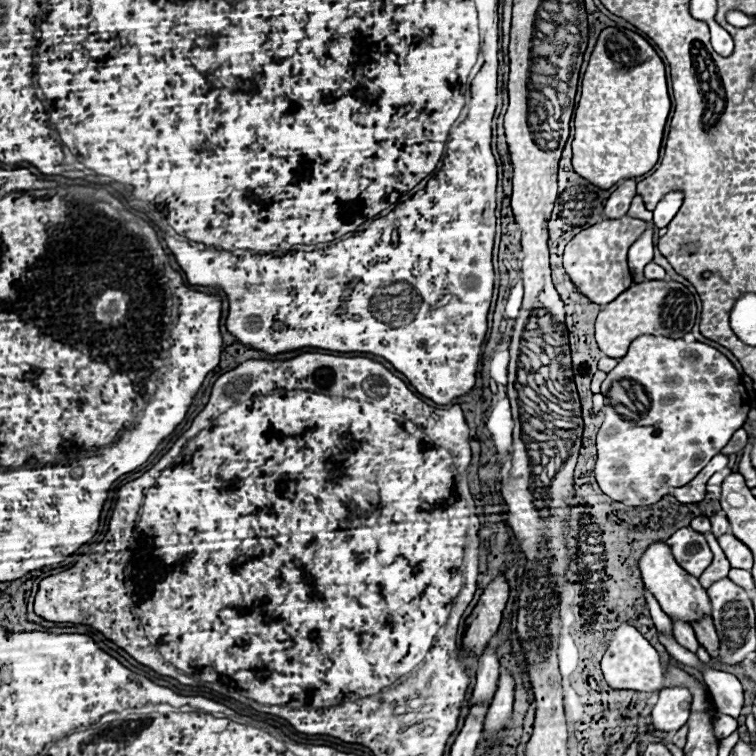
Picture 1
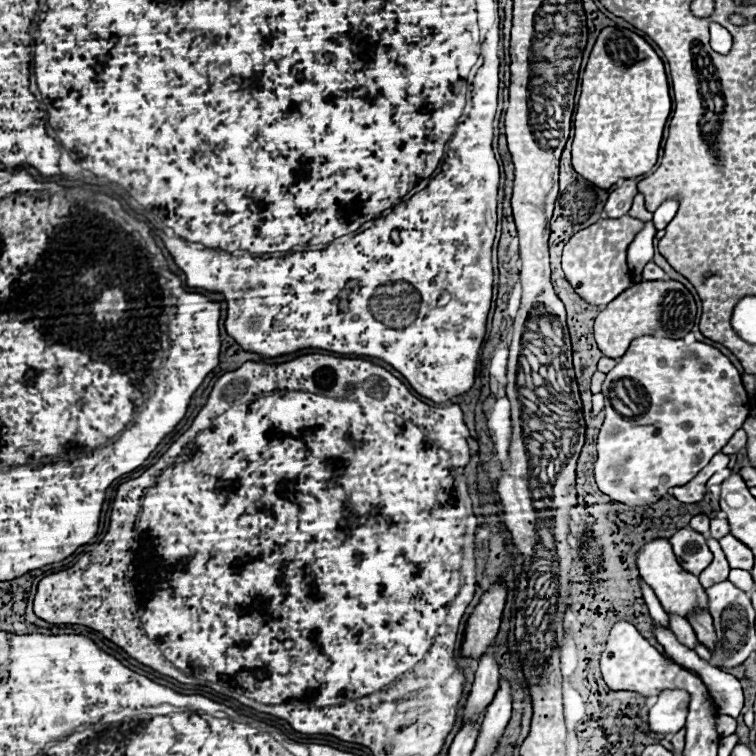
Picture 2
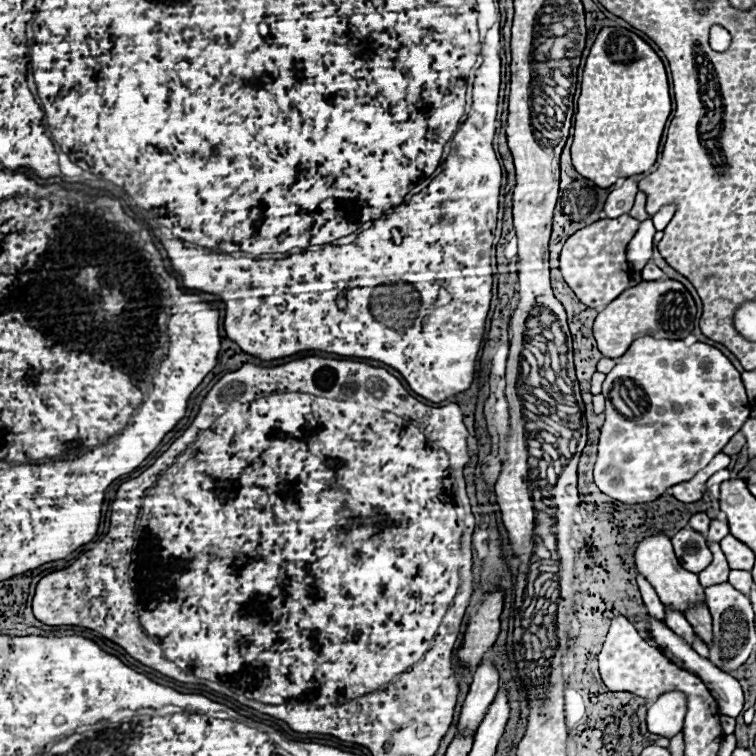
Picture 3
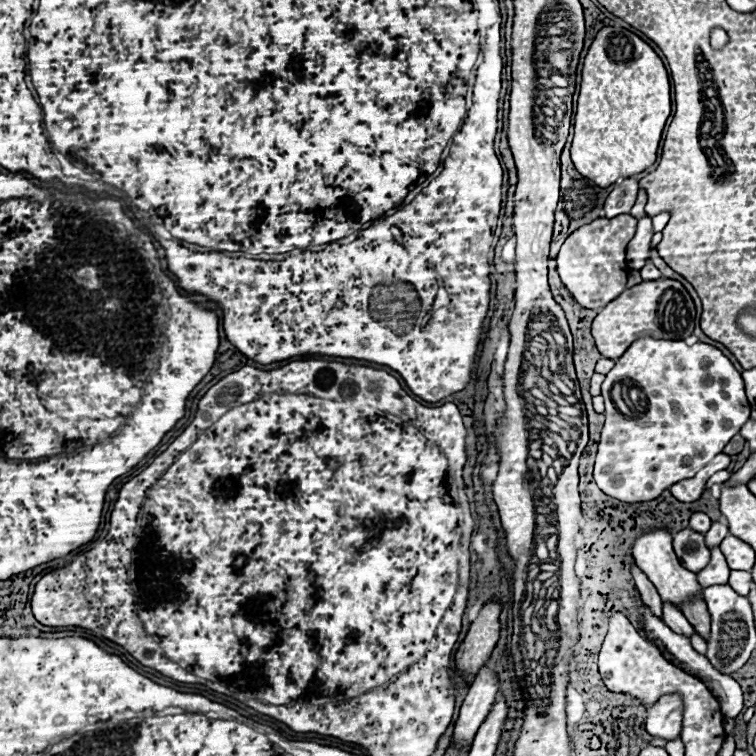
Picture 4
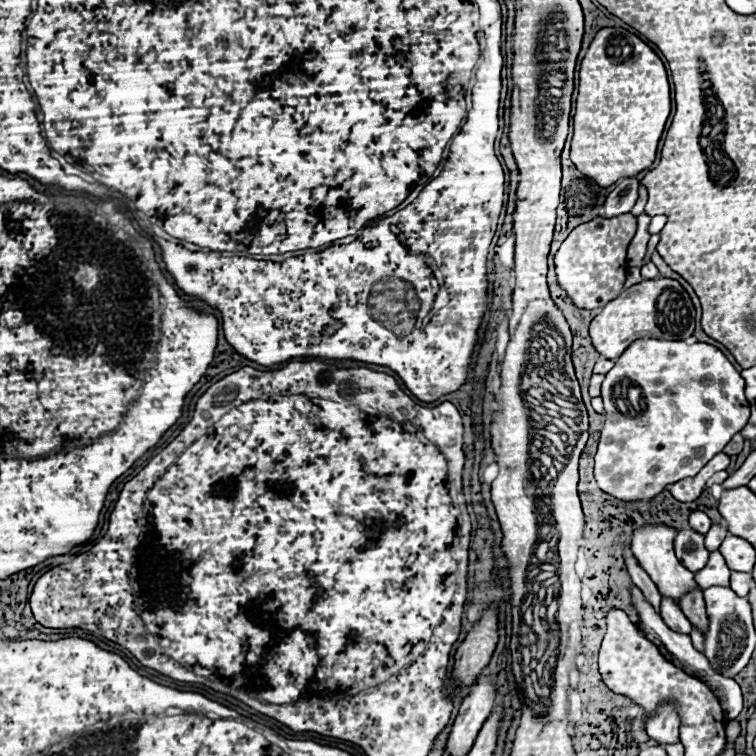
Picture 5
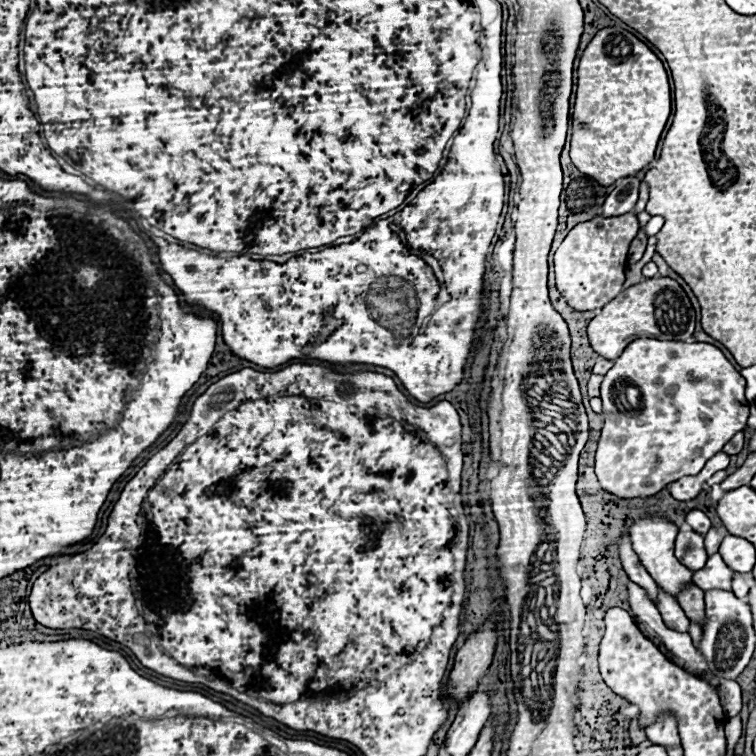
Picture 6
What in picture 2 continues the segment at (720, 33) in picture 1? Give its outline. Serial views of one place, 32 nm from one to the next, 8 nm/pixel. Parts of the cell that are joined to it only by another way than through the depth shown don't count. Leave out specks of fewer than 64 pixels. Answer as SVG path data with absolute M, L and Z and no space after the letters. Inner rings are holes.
M710 24L710 46L718 54L726 54L732 48L732 36L720 24Z

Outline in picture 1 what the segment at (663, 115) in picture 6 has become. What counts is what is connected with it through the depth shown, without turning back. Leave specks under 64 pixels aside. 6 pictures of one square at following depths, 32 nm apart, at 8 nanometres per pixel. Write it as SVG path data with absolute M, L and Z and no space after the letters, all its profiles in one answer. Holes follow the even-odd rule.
M604 28L582 76L582 96L574 112L574 172L602 190L608 190L618 180L646 174L658 162L668 114L670 96L660 56L636 32Z

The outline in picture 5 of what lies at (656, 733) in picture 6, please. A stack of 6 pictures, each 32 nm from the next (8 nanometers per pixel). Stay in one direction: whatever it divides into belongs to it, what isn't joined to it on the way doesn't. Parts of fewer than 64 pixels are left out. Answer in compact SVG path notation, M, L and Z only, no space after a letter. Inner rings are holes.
M662 706L654 712L654 716L646 722L646 732L650 740L656 740L658 744L676 744L678 738L680 720L674 706Z

